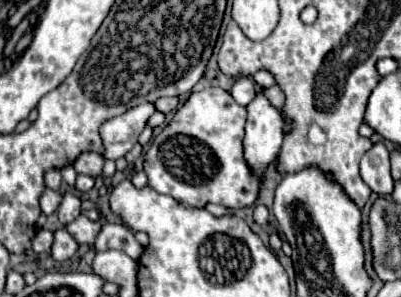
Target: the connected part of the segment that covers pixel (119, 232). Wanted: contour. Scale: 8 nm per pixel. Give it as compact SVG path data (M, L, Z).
M105 223L95 239L95 251L107 251L107 249L119 249L127 253L131 259L139 261L143 247L135 241L135 235L131 229L127 229L123 223L113 225Z

